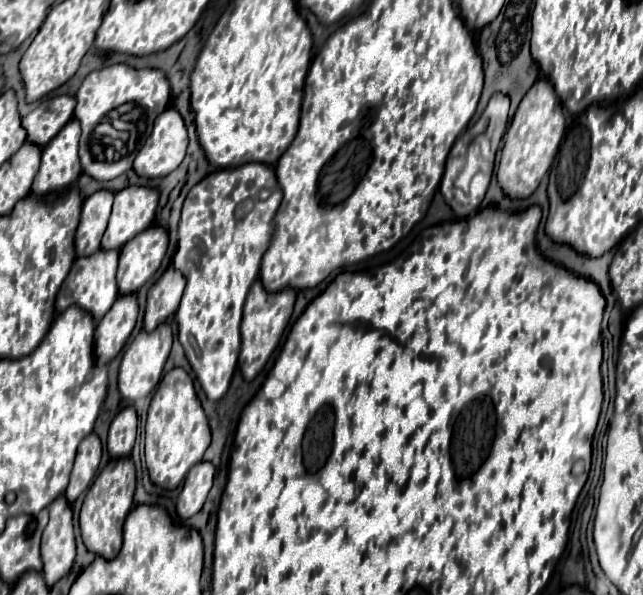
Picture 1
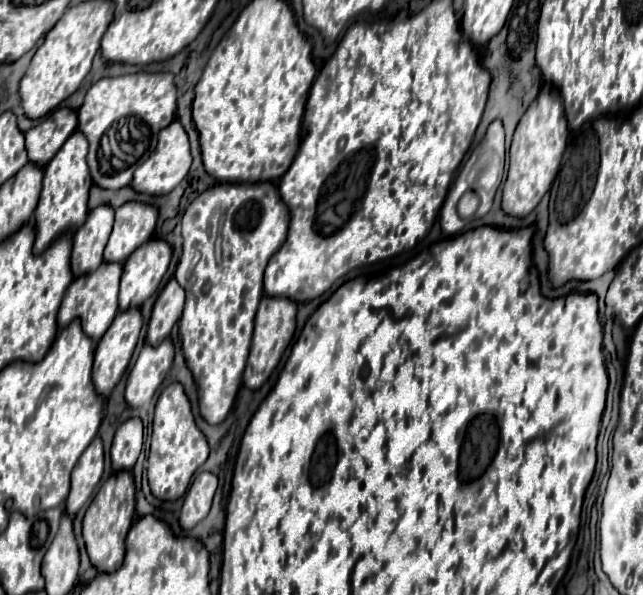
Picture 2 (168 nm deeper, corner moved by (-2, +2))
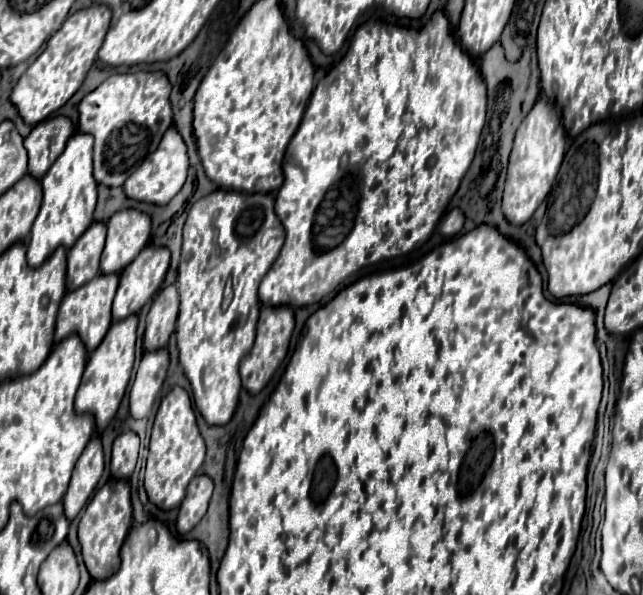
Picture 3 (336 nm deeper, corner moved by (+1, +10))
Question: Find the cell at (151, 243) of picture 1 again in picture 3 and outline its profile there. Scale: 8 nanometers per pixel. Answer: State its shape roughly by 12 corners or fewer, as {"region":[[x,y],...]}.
{"region":[[146,246],[122,270],[112,320],[138,314],[160,290],[170,250]]}

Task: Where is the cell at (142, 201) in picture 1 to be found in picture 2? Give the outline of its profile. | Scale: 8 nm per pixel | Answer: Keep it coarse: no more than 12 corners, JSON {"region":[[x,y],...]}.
{"region":[[143,202],[115,210],[105,260],[123,264],[153,236],[157,210]]}

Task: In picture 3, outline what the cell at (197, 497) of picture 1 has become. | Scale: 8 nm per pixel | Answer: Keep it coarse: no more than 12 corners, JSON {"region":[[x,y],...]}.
{"region":[[196,476],[180,506],[176,528],[188,534],[206,514],[212,480]]}

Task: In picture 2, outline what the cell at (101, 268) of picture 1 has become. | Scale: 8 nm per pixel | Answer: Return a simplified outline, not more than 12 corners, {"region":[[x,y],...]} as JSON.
{"region":[[103,262],[65,292],[59,328],[79,318],[97,342],[117,306],[121,264]]}

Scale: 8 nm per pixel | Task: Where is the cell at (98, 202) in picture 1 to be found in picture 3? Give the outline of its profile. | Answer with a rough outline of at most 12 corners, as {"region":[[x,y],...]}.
{"region":[[106,224],[68,250],[68,292],[98,276]]}

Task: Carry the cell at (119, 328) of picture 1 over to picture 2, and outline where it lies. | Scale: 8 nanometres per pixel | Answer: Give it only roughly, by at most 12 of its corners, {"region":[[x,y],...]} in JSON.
{"region":[[139,308],[117,312],[97,342],[93,384],[105,398],[141,332]]}

